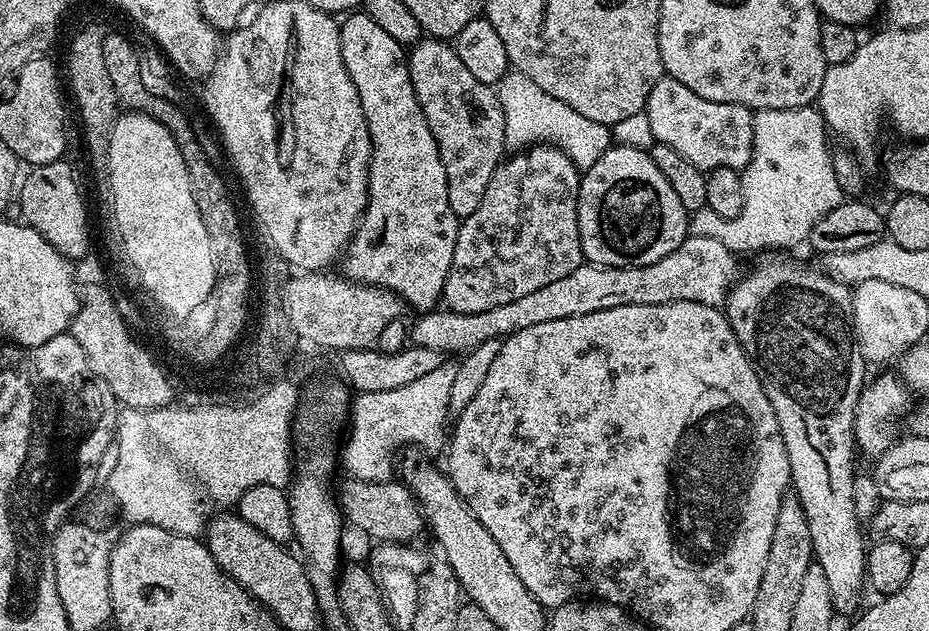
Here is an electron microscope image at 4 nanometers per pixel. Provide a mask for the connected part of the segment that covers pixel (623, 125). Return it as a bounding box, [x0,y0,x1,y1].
[498,70,654,170]

